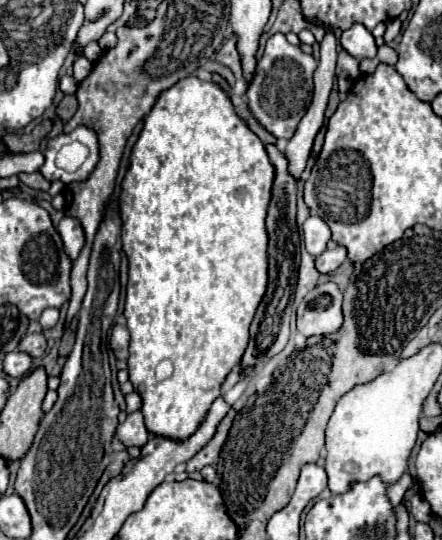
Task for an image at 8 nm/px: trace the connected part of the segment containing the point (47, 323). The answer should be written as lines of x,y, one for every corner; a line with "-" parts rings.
50,307
50,309
46,309
46,311
40,315
38,321
40,321
42,329
52,329
52,327
58,323
58,317
60,317
60,315
58,315
58,309
52,309
52,307

